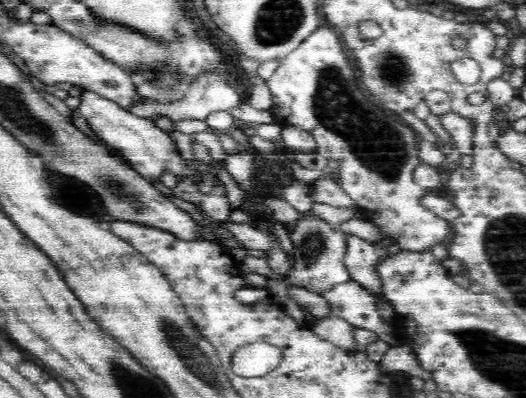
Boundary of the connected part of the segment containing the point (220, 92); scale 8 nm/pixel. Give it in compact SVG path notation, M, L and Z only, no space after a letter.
M203 74L201 78L195 80L190 86L184 87L184 96L174 103L159 103L155 100L151 100L151 95L144 96L143 102L137 102L128 108L128 111L135 116L149 119L155 123L155 116L168 117L171 120L185 120L185 119L197 119L205 120L211 112L223 112L223 110L229 110L230 108L240 105L243 101L242 97L237 94L237 91L233 90L233 87L226 86L221 76L218 74L212 74L208 76Z

